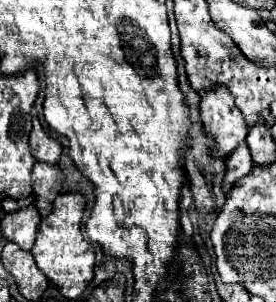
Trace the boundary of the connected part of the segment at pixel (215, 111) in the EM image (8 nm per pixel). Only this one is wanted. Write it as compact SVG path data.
M223 83L203 93L201 121L205 125L205 133L215 137L215 155L231 155L235 145L247 137L247 123L243 121L243 113L239 113L235 107L235 97Z

